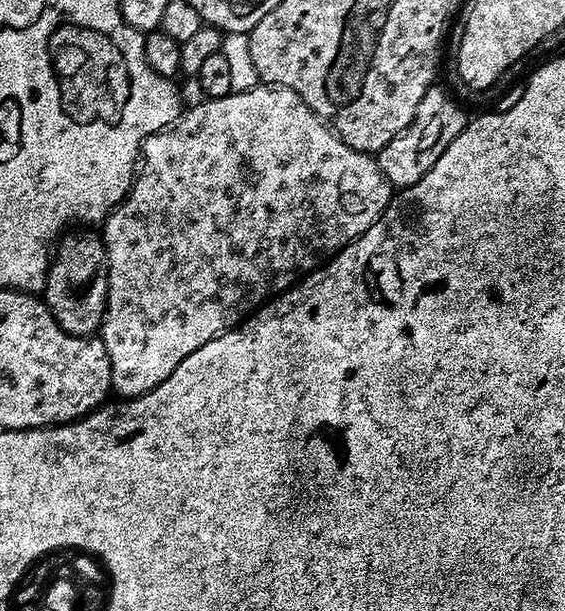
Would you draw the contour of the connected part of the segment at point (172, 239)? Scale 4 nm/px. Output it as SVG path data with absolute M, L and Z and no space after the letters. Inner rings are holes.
M260 84L249 92L199 100L192 110L184 109L178 121L144 140L131 190L101 226L101 237L107 248L107 310L103 313L101 337L109 352L112 391L126 400L139 398L157 388L189 352L197 352L201 344L209 344L209 340L226 330L235 329L244 318L310 274L328 256L338 254L353 239L361 237L381 217L392 197L393 187L381 172L378 161L372 155L349 148L349 144L342 142L334 130L314 114L309 104L289 88Z

